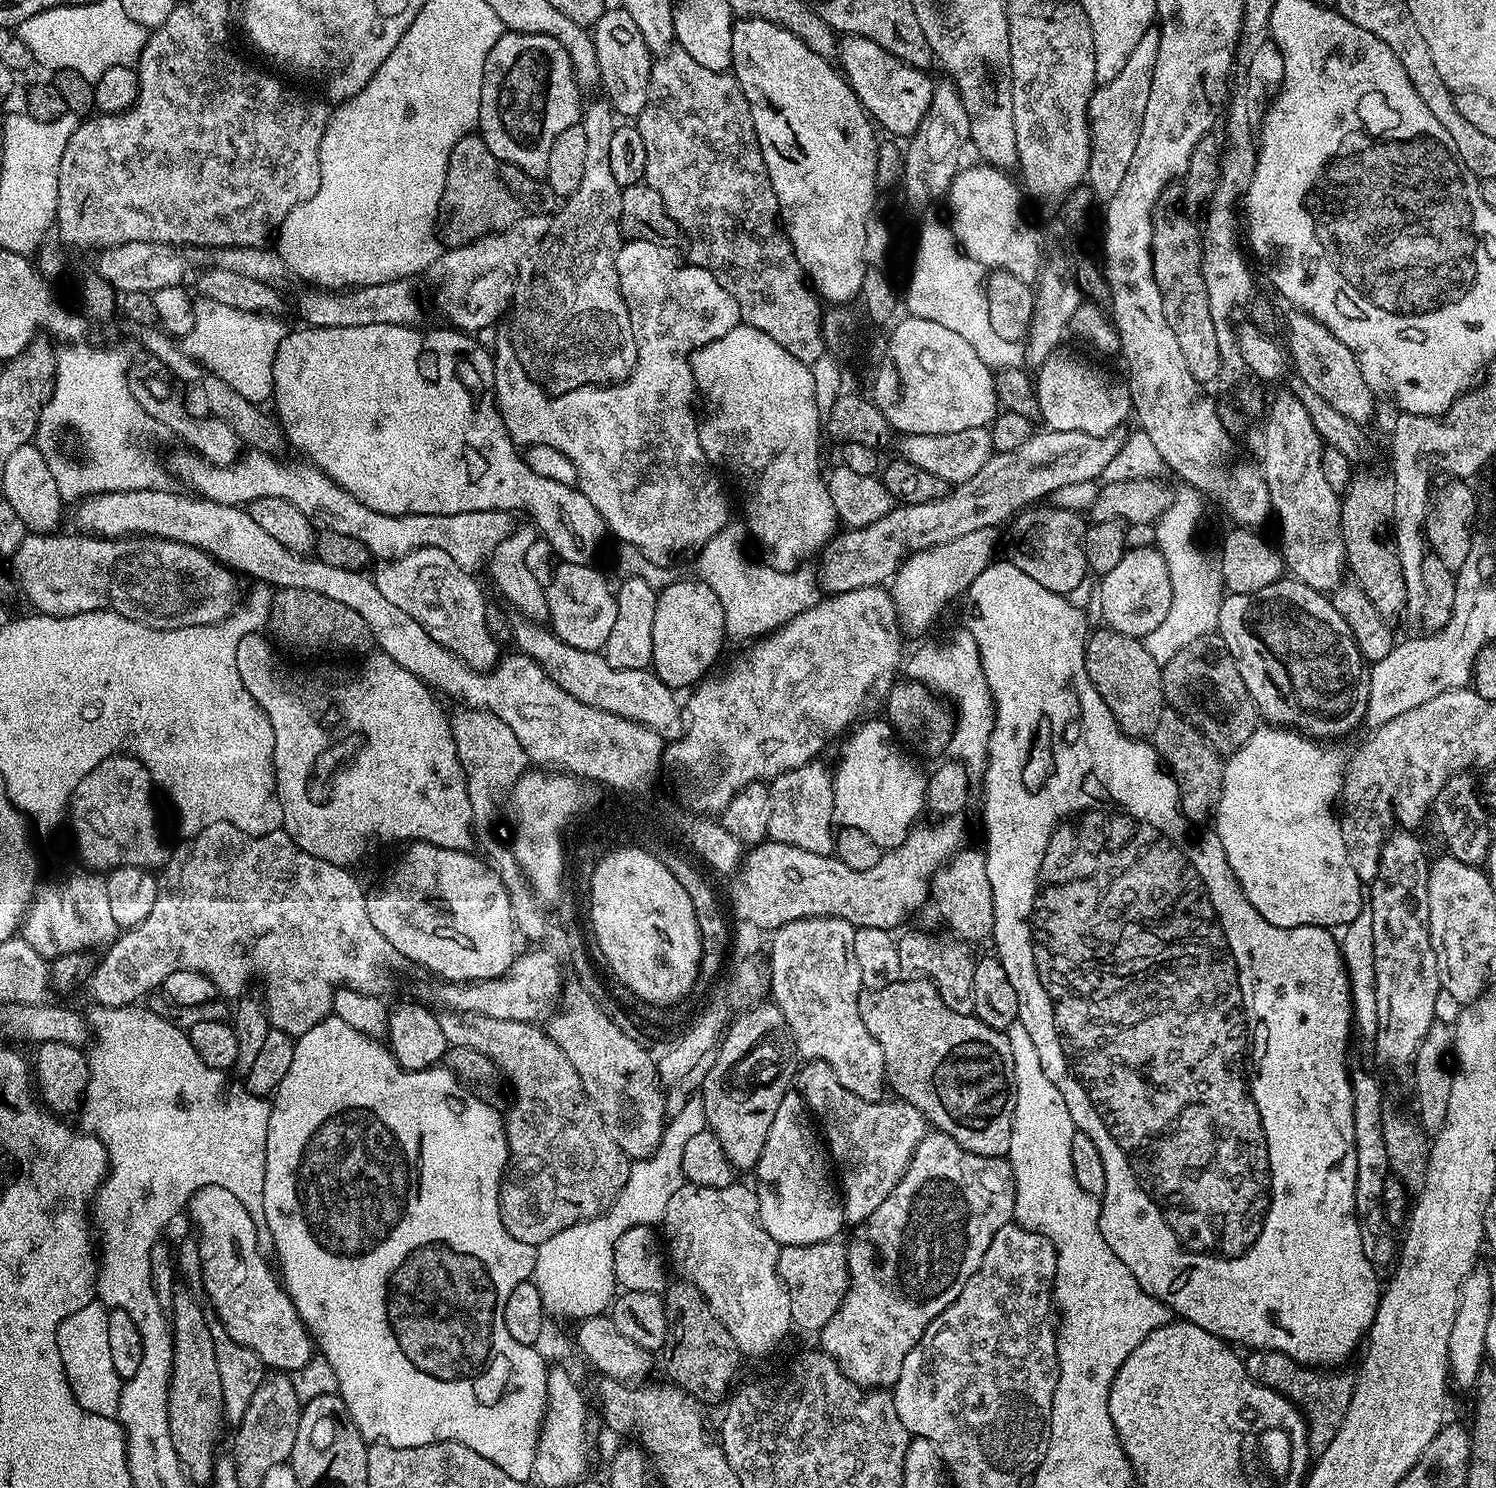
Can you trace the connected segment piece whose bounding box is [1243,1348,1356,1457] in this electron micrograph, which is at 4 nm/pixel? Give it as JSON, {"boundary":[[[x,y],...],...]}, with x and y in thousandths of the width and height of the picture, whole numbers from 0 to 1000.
{"boundary":[[[838,906],[834,911],[831,912],[833,923],[836,923],[836,926],[838,926],[844,931],[857,937],[869,947],[872,956],[874,958],[875,976],[878,979],[883,978],[886,972],[892,969],[892,964],[894,964],[894,958],[897,958],[897,953],[900,953],[900,948],[902,948],[902,940],[906,931],[904,923],[868,917],[865,913],[854,907]]]}

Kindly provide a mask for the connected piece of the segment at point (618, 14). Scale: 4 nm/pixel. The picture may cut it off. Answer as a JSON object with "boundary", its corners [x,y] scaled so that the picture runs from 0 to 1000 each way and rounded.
{"boundary":[[[407,5],[402,9],[402,12],[400,12],[400,15],[395,19],[395,23],[401,48],[400,58],[404,59],[403,64],[409,71],[410,76],[414,79],[428,78],[432,71],[437,38],[432,31],[432,28],[429,26],[429,22],[426,21],[424,12],[421,12],[421,9],[418,9],[416,5]]]}

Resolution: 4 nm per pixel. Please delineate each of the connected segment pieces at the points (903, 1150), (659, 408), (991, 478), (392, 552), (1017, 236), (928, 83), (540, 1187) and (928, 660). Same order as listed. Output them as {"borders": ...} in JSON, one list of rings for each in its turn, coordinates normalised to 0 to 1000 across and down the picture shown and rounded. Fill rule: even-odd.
{"borders":[[[[549,712],[538,714],[534,718],[533,728],[534,726],[533,733],[552,767],[558,790],[561,790],[560,800],[564,807],[564,819],[568,823],[577,823],[598,800],[622,756],[613,745],[601,738],[577,739],[568,735],[557,719]]],[[[420,161],[415,163],[412,181],[414,197],[420,206],[421,219],[425,228],[425,242],[420,254],[409,263],[403,259],[396,259],[372,265],[365,265],[356,251],[346,243],[346,238],[344,238],[344,233],[337,224],[332,228],[329,245],[332,272],[343,298],[364,298],[370,300],[370,302],[376,302],[376,305],[384,310],[388,331],[392,332],[402,345],[407,358],[415,365],[424,366],[434,378],[447,380],[451,374],[468,369],[488,351],[487,333],[481,323],[482,318],[472,308],[467,294],[467,274],[463,272],[467,269],[463,237],[483,227],[483,224],[488,224],[488,222],[495,217],[495,214],[493,203],[485,198],[475,181],[462,176],[451,177],[444,172],[446,172],[445,167],[434,163]],[[412,339],[414,355],[404,347],[404,343],[412,343]]],[[[703,289],[691,290],[680,302],[672,302],[666,304],[646,324],[638,326],[630,335],[624,337],[616,337],[614,339],[602,338],[597,340],[591,347],[582,351],[576,355],[569,355],[559,357],[559,360],[553,364],[553,368],[547,374],[547,390],[551,395],[551,399],[570,398],[574,395],[584,395],[596,390],[601,380],[610,371],[626,368],[628,365],[636,365],[639,362],[650,358],[651,356],[659,354],[667,355],[677,347],[684,343],[685,341],[692,339],[697,334],[701,335],[705,329],[713,327],[717,324],[735,323],[737,321],[739,313],[742,313],[742,308],[747,305],[750,298],[749,294],[746,292],[732,293],[731,292],[723,292],[721,289]]],[[[122,302],[115,309],[115,317],[124,325],[126,331],[132,334],[142,336],[146,339],[157,339],[165,340],[172,335],[191,335],[191,337],[197,337],[202,345],[205,345],[212,353],[216,353],[220,358],[231,359],[234,362],[239,362],[242,367],[249,370],[249,374],[257,378],[261,378],[267,374],[274,372],[280,368],[292,368],[298,370],[306,380],[314,383],[326,380],[326,376],[330,372],[332,368],[344,357],[343,347],[338,344],[312,344],[311,345],[271,345],[271,347],[261,347],[261,345],[253,345],[253,343],[247,343],[247,340],[242,340],[239,335],[237,335],[229,327],[223,324],[217,317],[206,310],[201,312],[189,312],[189,310],[180,304],[172,304],[166,302],[160,308],[155,312],[142,312],[136,306],[128,303]]],[[[652,109],[650,113],[642,112],[632,130],[636,144],[635,153],[642,169],[654,176],[656,181],[674,183],[678,187],[690,190],[696,177],[695,156],[684,143],[682,124],[673,118],[672,115],[657,109]]],[[[565,24],[560,30],[560,46],[575,67],[578,75],[589,87],[591,85],[594,89],[594,92],[609,93],[612,89],[619,74],[622,74],[624,58],[624,54],[620,52],[618,46],[603,42],[582,26],[568,24]]],[[[301,679],[295,679],[293,684],[295,695],[298,695],[298,700],[300,703],[314,703],[314,706],[320,706],[322,708],[325,708],[336,720],[336,725],[340,729],[342,728],[342,745],[338,747],[337,750],[337,759],[340,765],[340,784],[338,785],[337,792],[334,794],[334,822],[338,824],[340,829],[342,831],[346,832],[346,835],[349,835],[351,837],[360,837],[362,835],[365,835],[365,832],[378,827],[378,824],[396,821],[403,818],[417,798],[421,784],[421,778],[414,772],[413,767],[410,767],[410,765],[408,765],[408,762],[405,759],[397,741],[389,730],[389,724],[386,724],[386,719],[384,719],[384,716],[381,714],[381,711],[378,711],[378,708],[376,708],[374,704],[366,697],[366,693],[358,688],[352,688],[352,687],[339,685],[338,684],[328,684],[325,681],[303,680]]],[[[641,424],[634,429],[634,433],[618,433],[611,436],[610,442],[604,444],[603,449],[607,451],[605,452],[606,456],[613,457],[626,466],[634,468],[633,470],[638,474],[639,490],[634,499],[633,507],[644,513],[648,525],[655,526],[658,523],[658,514],[660,512],[660,499],[664,489],[666,474],[663,472],[663,467],[659,461],[659,453],[651,426]]]]}

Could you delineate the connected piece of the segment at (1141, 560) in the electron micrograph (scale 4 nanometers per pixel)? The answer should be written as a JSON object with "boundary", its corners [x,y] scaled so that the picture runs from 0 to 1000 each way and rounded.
{"boundary":[[[767,367],[767,368],[755,368],[754,370],[751,372],[750,378],[747,378],[747,380],[745,380],[745,383],[740,384],[735,392],[735,411],[738,413],[737,419],[740,421],[744,422],[745,425],[764,429],[766,426],[774,423],[774,421],[777,421],[779,413],[782,413],[782,405],[783,404],[782,383],[779,383],[779,378],[771,367]]]}

